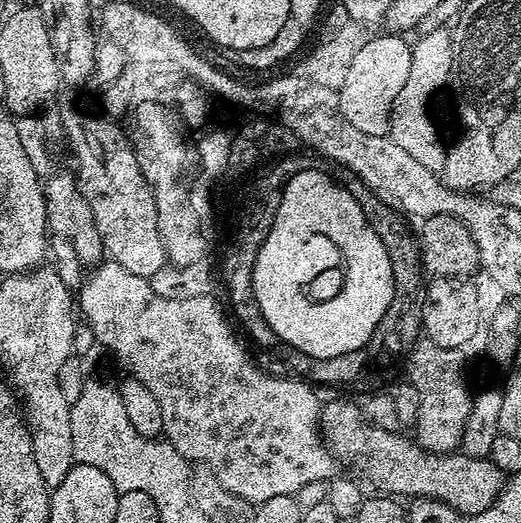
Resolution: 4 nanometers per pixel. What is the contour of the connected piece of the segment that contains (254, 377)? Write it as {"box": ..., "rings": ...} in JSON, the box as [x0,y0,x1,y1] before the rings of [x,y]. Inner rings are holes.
{"box":[78,261,333,505],"rings":[[[111,261],[101,262],[89,271],[92,272],[85,277],[80,295],[78,291],[79,314],[88,318],[93,337],[116,358],[124,373],[142,381],[154,393],[162,409],[163,438],[189,464],[210,469],[222,489],[230,489],[230,493],[253,505],[270,501],[270,497],[296,495],[311,483],[323,484],[333,478],[332,453],[320,434],[322,399],[312,392],[313,384],[265,372],[236,340],[229,316],[224,316],[211,294],[185,299],[158,297],[149,280]]]}

